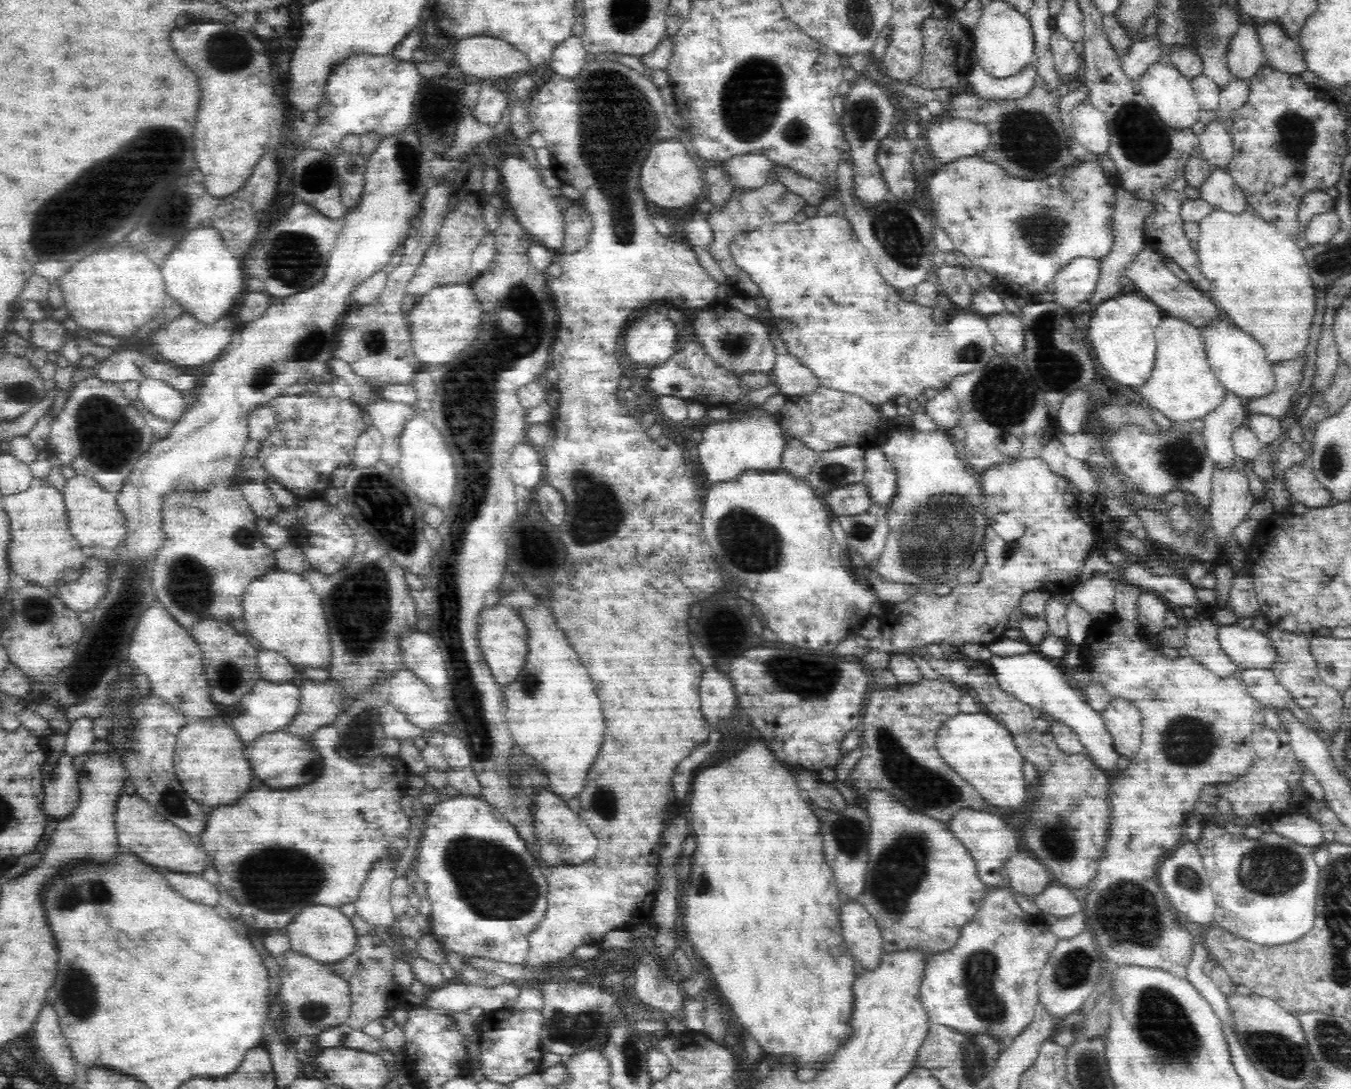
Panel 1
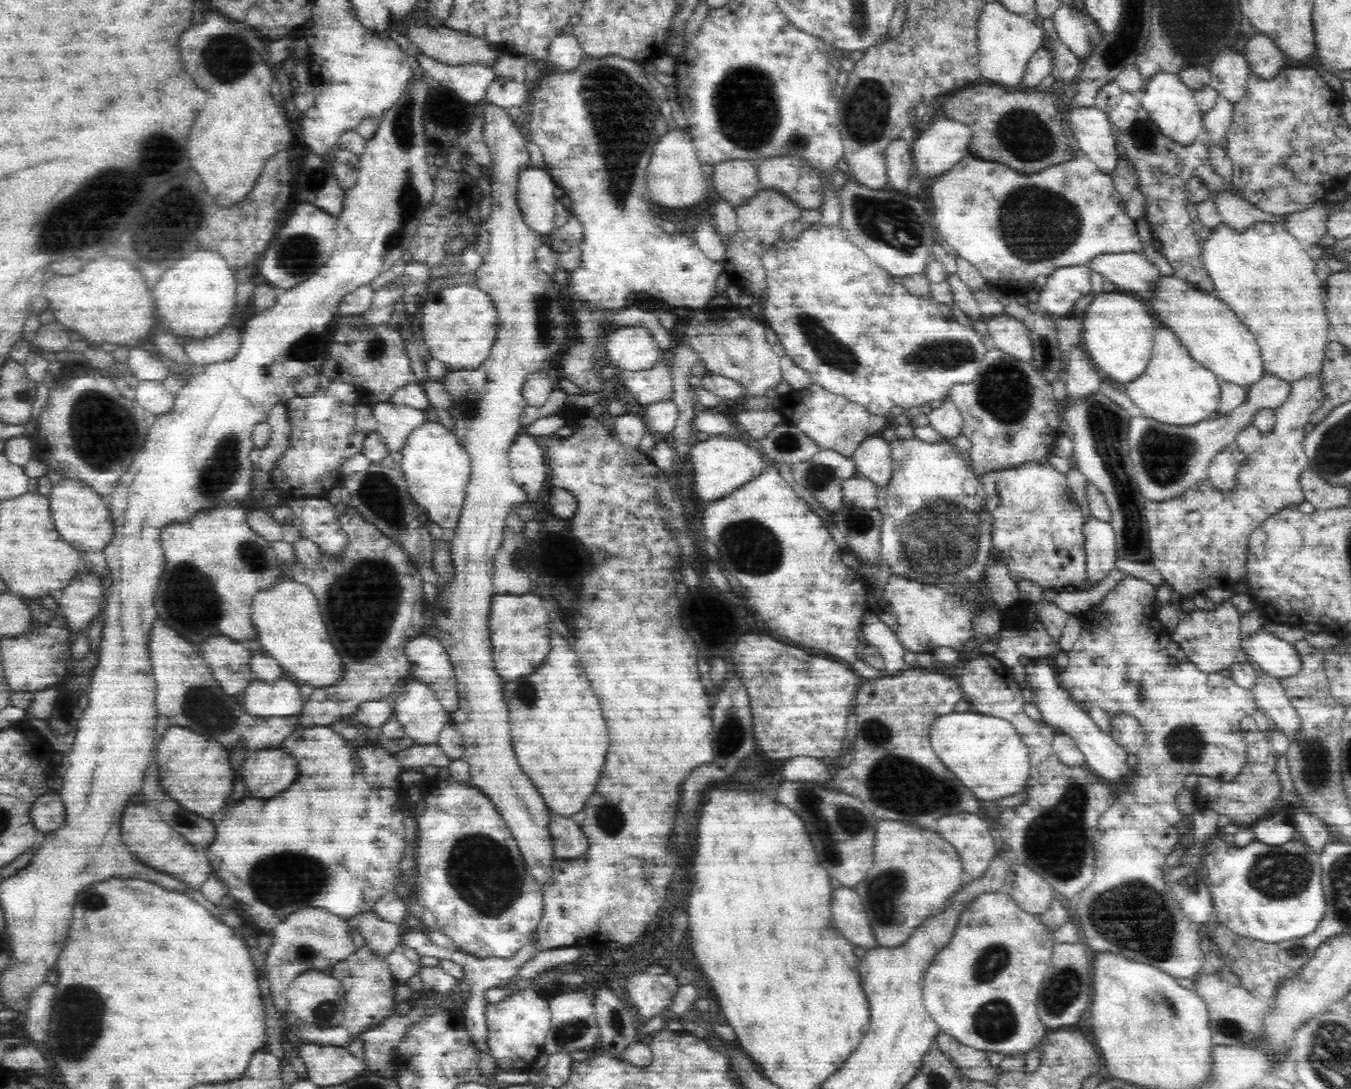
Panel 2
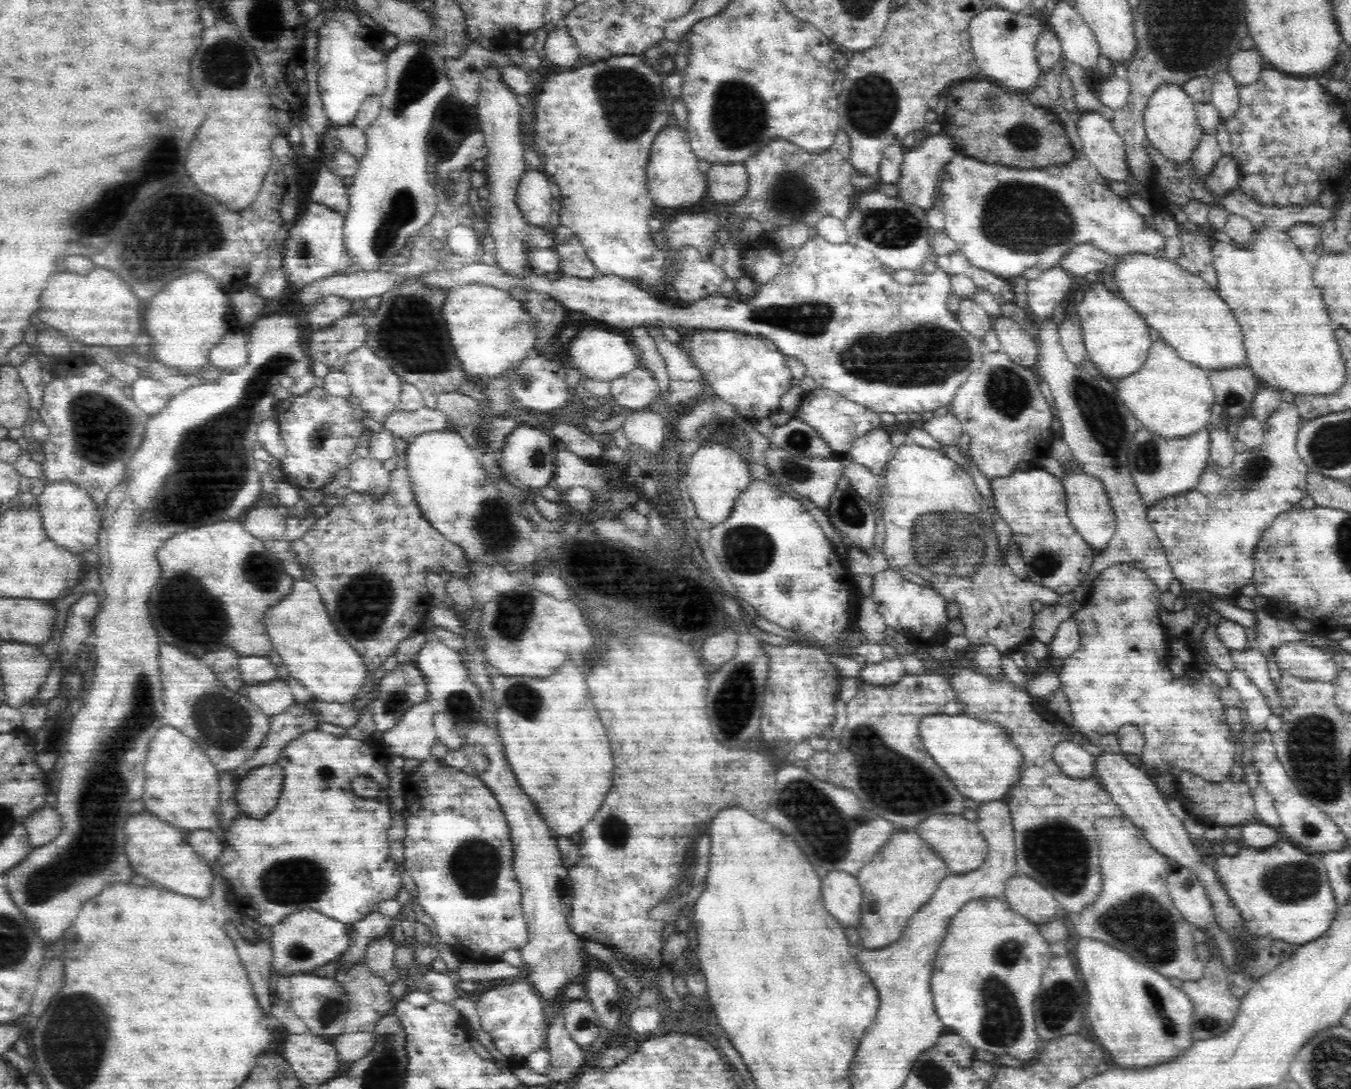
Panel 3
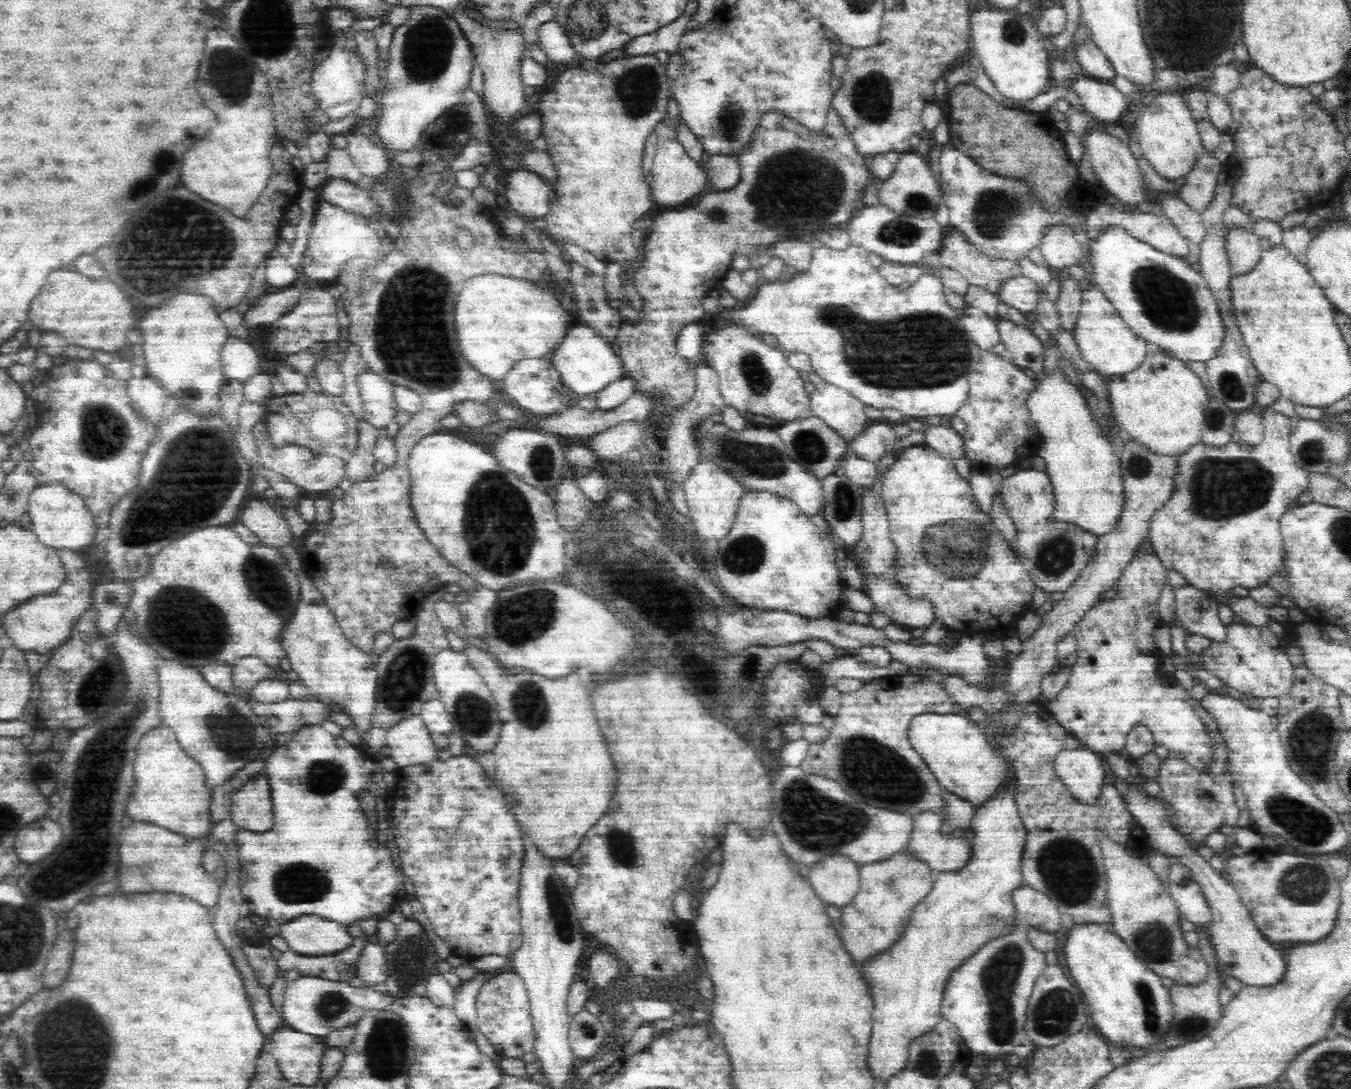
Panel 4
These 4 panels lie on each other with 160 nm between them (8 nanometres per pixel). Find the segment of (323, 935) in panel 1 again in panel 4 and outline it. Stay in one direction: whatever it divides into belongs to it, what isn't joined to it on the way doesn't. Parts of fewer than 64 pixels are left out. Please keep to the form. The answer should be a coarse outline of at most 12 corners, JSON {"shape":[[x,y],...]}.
{"shape":[[314,914],[279,923],[291,952],[326,957],[346,949],[353,928]]}

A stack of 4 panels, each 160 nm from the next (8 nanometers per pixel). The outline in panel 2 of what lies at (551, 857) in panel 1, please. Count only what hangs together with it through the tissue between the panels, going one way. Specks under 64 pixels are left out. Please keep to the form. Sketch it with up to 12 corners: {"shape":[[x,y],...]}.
{"shape":[[549,810],[556,859],[581,857],[590,839],[568,815]]}

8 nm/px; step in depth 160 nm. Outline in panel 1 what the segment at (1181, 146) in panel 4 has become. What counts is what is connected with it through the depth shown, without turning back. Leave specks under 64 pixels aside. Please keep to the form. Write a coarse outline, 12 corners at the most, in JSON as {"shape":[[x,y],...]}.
{"shape":[[1165,58],[1137,84],[1159,117],[1187,128],[1200,105],[1190,79]]}

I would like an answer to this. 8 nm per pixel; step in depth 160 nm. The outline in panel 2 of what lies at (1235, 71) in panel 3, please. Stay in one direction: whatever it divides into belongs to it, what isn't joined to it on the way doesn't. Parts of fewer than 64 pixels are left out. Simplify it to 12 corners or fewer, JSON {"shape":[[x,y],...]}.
{"shape":[[1255,30],[1245,45],[1251,70],[1275,77],[1300,58]]}

